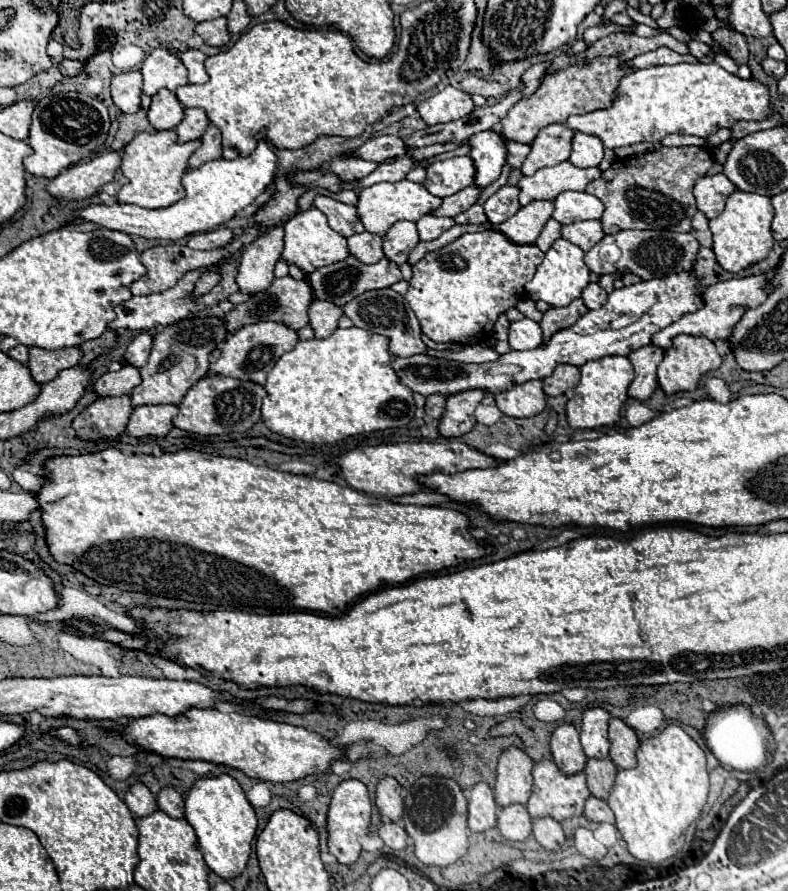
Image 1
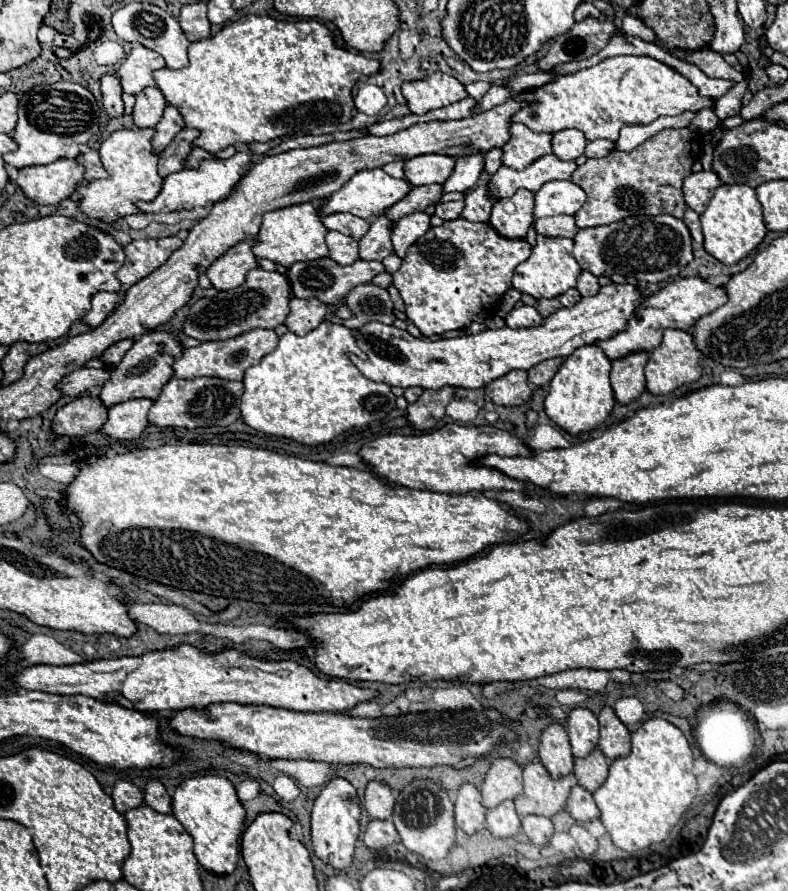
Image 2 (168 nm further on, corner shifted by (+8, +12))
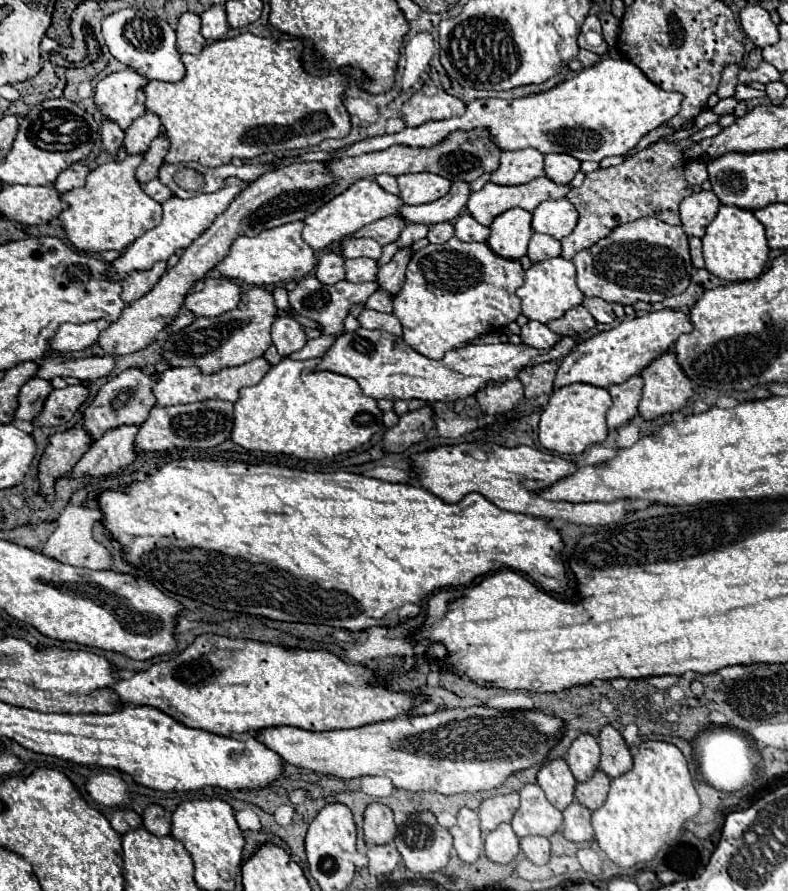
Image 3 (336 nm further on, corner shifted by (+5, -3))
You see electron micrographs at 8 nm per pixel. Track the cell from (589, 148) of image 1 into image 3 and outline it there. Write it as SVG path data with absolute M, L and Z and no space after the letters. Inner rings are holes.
M563 153L545 155L545 177L551 179L553 183L567 185L577 171L579 171L579 161L575 157Z

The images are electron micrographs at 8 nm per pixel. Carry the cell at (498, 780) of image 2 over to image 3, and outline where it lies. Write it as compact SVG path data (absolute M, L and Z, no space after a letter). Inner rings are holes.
M519 793L509 795L495 795L491 799L485 799L479 805L479 819L481 819L481 831L491 833L501 823L509 823L519 809Z

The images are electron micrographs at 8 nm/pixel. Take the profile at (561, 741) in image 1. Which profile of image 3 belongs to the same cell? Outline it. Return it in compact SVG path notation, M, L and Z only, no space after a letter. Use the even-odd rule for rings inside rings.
M553 759L541 765L537 773L537 783L545 791L551 805L555 805L559 811L563 811L573 801L577 781L563 759Z

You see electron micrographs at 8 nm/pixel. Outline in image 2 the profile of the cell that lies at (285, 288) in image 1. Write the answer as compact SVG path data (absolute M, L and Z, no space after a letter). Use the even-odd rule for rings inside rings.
M254 268L252 272L248 272L246 282L242 286L232 288L232 290L222 290L222 292L218 292L212 298L196 300L196 304L190 308L188 320L184 322L182 330L184 330L186 336L198 338L202 342L208 342L208 340L226 340L228 336L238 336L240 332L246 332L248 328L276 328L290 314L290 306L288 306L290 298L292 298L292 288L290 288L290 282L288 282L288 278L284 274L266 272L262 268Z

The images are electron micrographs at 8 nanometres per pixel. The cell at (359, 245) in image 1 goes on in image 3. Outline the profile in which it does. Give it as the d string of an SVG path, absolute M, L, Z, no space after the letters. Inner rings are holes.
M327 251L319 257L315 277L323 285L335 285L343 279L343 257L339 255L327 255Z

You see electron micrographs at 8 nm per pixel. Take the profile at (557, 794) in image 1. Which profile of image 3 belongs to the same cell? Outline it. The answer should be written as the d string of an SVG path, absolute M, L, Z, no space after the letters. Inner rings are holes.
M529 783L519 791L521 797L521 807L513 815L511 827L517 837L527 837L527 835L543 835L551 837L557 833L563 825L563 815L559 809L555 809L543 789L537 783Z

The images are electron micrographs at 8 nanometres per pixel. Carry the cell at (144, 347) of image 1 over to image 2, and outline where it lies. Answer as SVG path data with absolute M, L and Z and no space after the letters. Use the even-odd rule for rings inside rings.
M130 338L112 344L112 346L102 354L102 360L104 360L108 366L116 366L116 364L124 358L124 354L132 348L132 344L134 344L134 340L130 340Z

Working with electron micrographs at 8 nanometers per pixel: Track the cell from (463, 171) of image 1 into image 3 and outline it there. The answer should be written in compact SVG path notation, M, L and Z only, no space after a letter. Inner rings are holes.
M411 173L399 175L399 197L405 205L423 205L443 197L451 183L435 173Z

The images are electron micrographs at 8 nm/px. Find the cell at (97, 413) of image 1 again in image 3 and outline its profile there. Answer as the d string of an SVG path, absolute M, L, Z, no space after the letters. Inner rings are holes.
M69 429L49 437L49 445L39 459L39 493L45 501L51 501L55 495L55 481L65 477L71 467L81 459L89 449L91 439L83 429Z

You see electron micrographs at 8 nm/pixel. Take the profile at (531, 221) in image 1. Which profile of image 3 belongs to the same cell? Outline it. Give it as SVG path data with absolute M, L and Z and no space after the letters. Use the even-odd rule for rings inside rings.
M519 207L509 209L495 217L491 223L491 235L487 245L493 253L505 259L519 259L527 253L529 237L533 235L531 229L531 213Z

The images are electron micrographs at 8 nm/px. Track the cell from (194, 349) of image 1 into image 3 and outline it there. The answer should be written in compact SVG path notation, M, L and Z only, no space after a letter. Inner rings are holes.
M127 369L109 379L83 411L83 429L87 431L91 441L99 439L105 431L121 425L141 425L147 419L149 411L155 407L155 395L151 395L155 379L159 379L155 373L143 373L141 369Z

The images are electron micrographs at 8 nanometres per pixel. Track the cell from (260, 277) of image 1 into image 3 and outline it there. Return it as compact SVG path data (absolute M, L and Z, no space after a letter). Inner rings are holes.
M209 273L205 277L205 287L199 293L187 293L183 301L183 309L191 311L199 317L219 317L239 305L241 289L235 281L225 279L217 273Z

